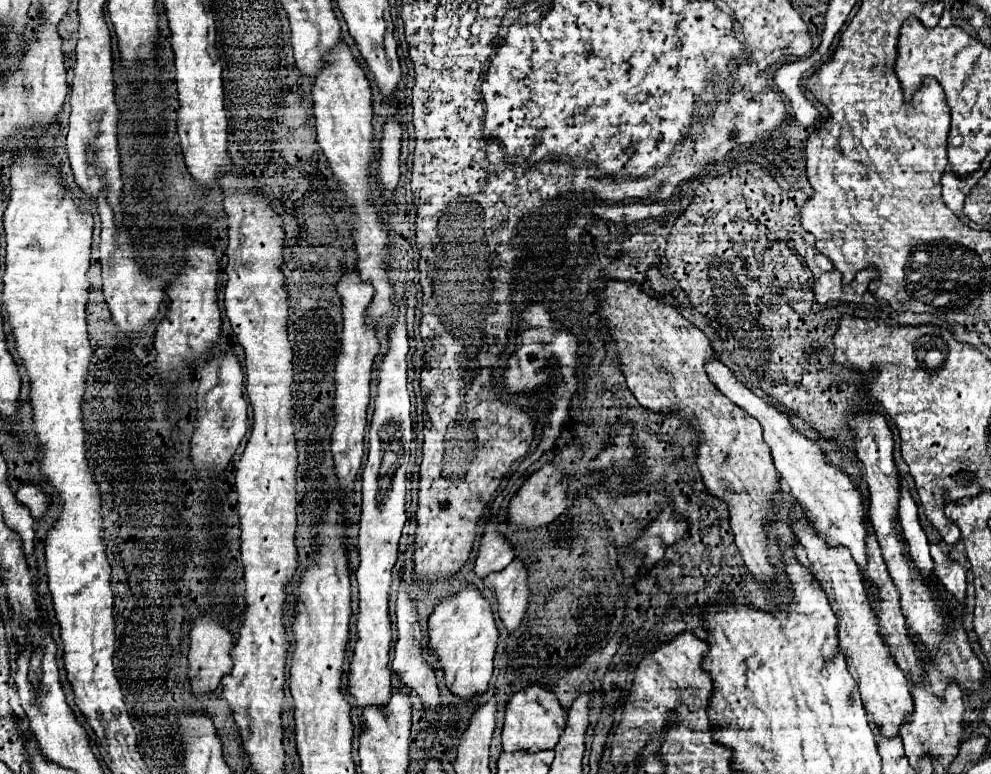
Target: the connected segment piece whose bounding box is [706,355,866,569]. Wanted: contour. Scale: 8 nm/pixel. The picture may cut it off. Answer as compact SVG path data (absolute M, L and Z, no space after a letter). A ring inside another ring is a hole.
M718 355L710 357L706 363L706 373L714 381L714 385L720 389L722 395L726 395L730 401L734 401L738 407L742 407L746 413L750 413L754 419L760 421L764 429L764 441L772 449L774 465L780 473L780 477L786 481L794 501L804 509L808 515L812 527L826 539L830 547L844 545L850 549L854 561L860 569L866 567L866 521L864 521L864 499L860 491L854 487L850 477L840 471L838 467L830 465L818 447L816 441L804 437L800 431L794 429L790 423L790 415L768 405L764 399L754 395L748 387L744 387L734 373L718 359Z

